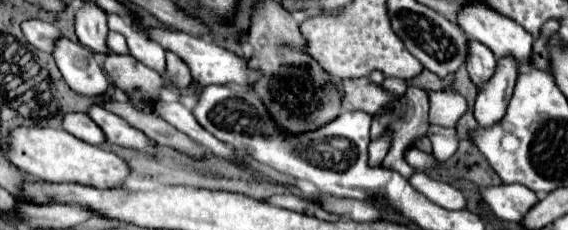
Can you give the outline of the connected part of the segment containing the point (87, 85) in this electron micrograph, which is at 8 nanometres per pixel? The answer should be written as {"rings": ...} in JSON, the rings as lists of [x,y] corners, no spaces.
{"rings":[[[61,36],[53,44],[53,58],[57,68],[61,70],[65,82],[83,96],[97,98],[101,96],[109,82],[101,72],[99,62],[95,60],[93,52],[87,46],[71,42],[69,38]]]}

